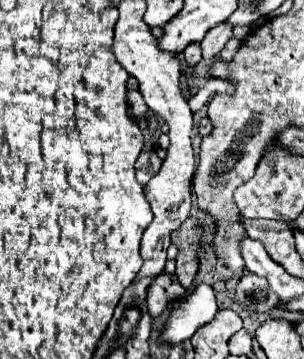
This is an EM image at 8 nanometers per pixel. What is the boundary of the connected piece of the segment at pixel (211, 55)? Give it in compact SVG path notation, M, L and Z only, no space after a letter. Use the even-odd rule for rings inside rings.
M221 22L217 24L213 30L209 30L201 42L201 48L203 48L203 58L205 60L215 60L221 52L221 48L225 46L225 42L233 36L231 34L233 26L229 26L229 22Z

